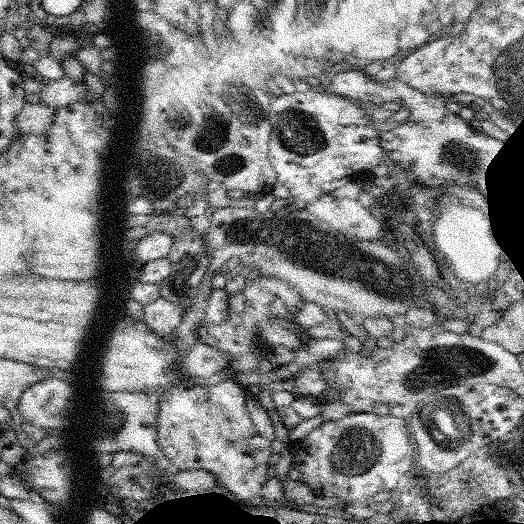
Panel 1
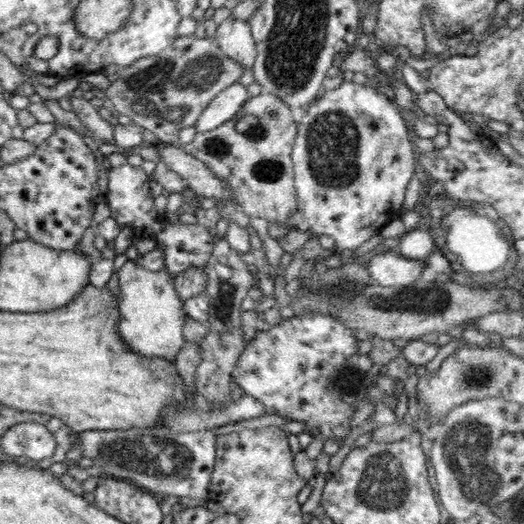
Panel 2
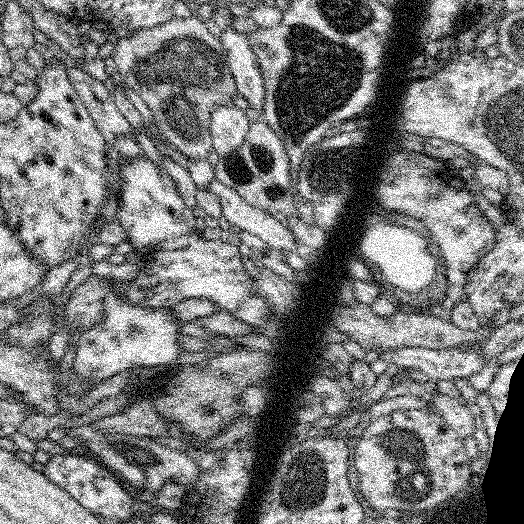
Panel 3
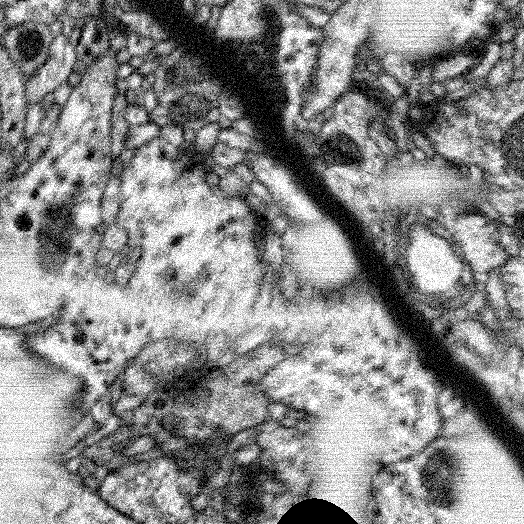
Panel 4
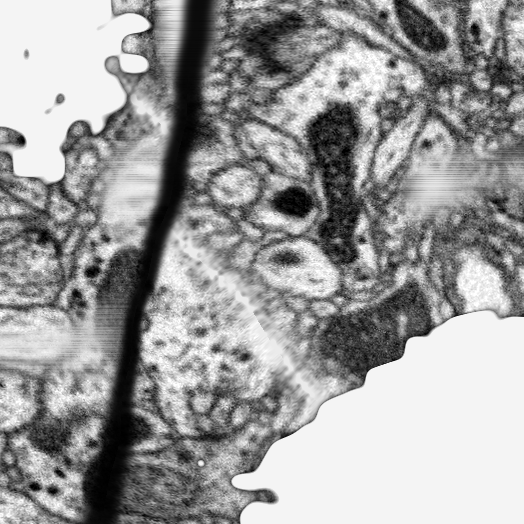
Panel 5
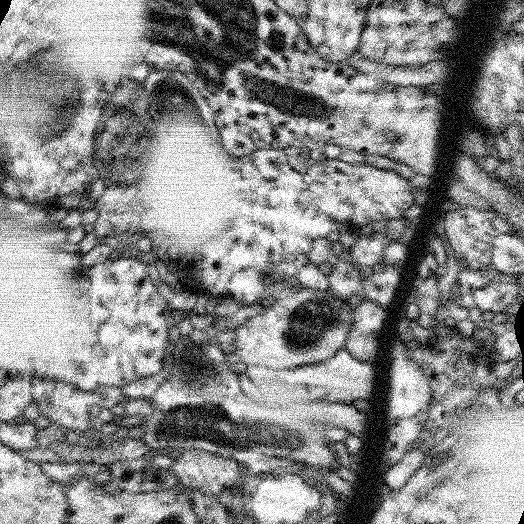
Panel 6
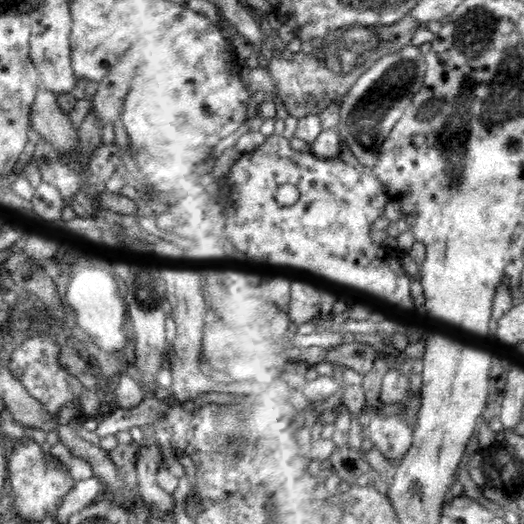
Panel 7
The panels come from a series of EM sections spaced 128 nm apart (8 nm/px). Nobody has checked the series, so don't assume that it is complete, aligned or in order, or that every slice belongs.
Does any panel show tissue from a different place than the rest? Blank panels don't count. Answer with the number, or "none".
none

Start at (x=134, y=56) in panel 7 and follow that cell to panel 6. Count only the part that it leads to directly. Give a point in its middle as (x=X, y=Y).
(x=68, y=408)

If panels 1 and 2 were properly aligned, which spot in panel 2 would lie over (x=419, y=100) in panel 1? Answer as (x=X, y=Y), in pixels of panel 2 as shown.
(x=449, y=117)

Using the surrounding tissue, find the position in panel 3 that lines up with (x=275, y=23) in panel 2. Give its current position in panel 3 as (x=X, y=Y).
(x=291, y=60)

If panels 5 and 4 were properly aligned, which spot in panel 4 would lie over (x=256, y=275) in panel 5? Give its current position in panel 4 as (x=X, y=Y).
(x=271, y=190)

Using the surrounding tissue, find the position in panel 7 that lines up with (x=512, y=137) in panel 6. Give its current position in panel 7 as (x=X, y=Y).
(x=505, y=428)

